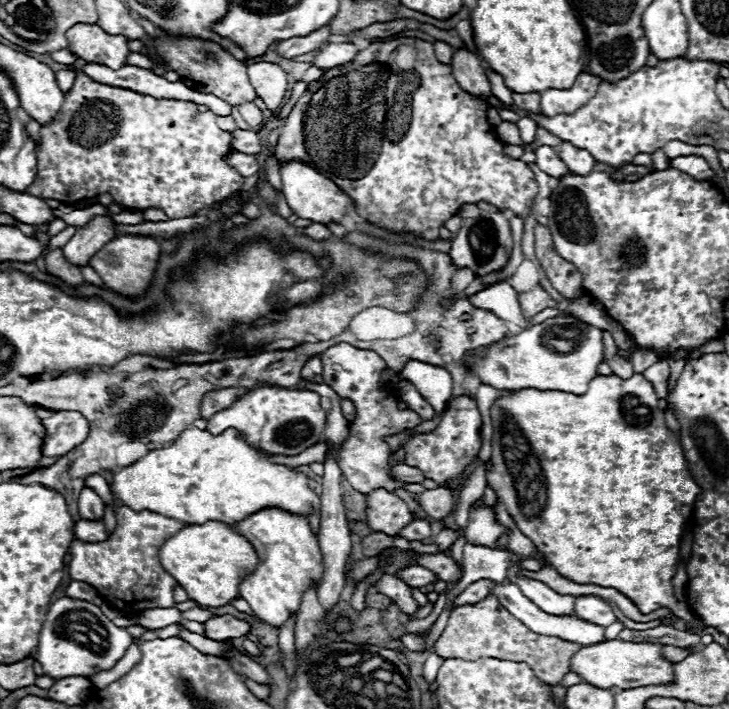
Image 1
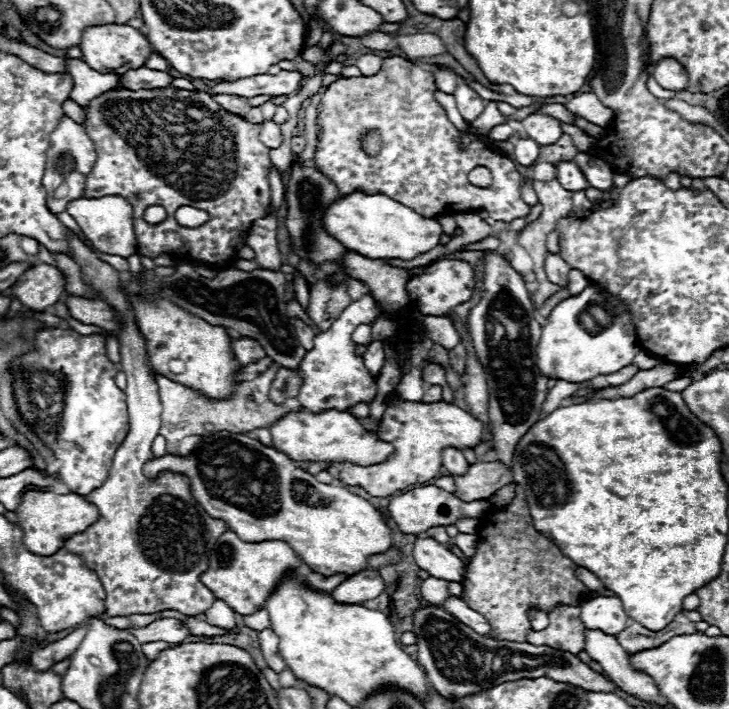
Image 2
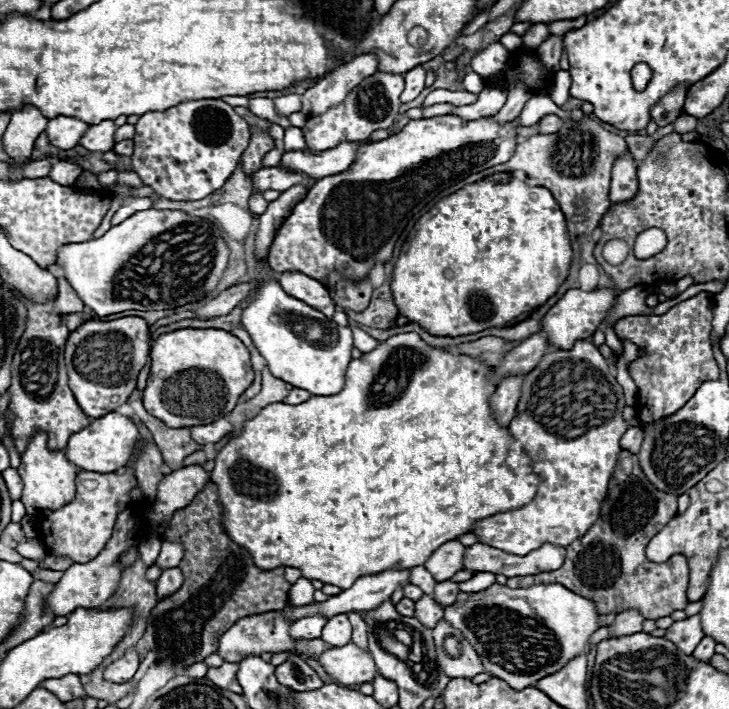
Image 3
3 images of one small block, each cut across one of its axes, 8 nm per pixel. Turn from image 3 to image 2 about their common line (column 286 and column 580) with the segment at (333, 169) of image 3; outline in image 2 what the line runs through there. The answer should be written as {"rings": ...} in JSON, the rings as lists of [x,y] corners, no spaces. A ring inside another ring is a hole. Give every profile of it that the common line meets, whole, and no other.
{"rings":[[[578,152],[576,158],[574,158],[576,166],[584,172],[588,184],[592,188],[598,188],[598,190],[612,190],[614,182],[612,182],[612,176],[614,176],[614,170],[600,158],[596,156],[590,156],[586,152]]]}

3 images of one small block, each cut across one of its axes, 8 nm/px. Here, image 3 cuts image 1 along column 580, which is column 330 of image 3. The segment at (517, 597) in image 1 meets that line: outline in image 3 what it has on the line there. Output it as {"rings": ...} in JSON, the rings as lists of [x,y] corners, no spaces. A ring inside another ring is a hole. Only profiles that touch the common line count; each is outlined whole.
{"rings":[[[338,614],[334,618],[330,618],[322,630],[320,636],[324,642],[328,642],[330,646],[346,646],[352,640],[352,628],[348,622],[346,614]]]}

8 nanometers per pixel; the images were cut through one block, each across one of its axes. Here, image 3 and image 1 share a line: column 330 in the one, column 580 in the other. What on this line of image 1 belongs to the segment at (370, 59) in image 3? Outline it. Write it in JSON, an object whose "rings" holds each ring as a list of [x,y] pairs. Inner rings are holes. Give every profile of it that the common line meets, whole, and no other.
{"rings":[[[580,72],[574,86],[568,90],[544,90],[540,100],[540,110],[546,116],[556,116],[560,112],[570,114],[582,108],[598,90],[600,76],[592,76],[590,72]]]}

